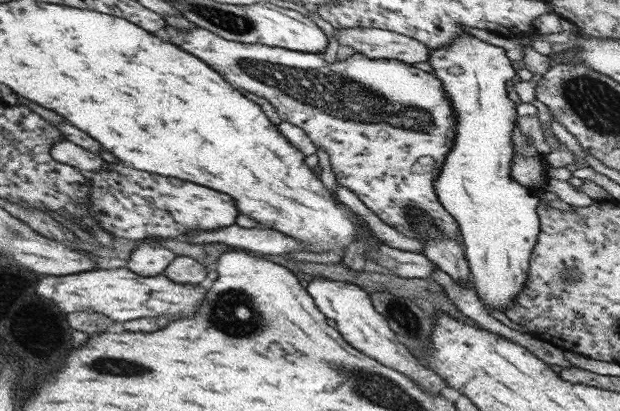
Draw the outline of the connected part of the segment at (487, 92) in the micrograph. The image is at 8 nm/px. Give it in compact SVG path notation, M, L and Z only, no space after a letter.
M470 33L457 37L451 47L432 50L428 63L433 68L432 73L442 82L457 115L456 141L434 180L434 188L444 208L460 226L473 289L479 299L486 301L486 307L504 313L512 307L510 303L514 303L518 293L526 287L532 251L540 235L540 218L536 212L539 198L530 195L530 190L514 181L510 173L514 158L512 133L518 114L515 103L508 97L506 87L516 80L516 65L510 61L504 49L484 43Z

